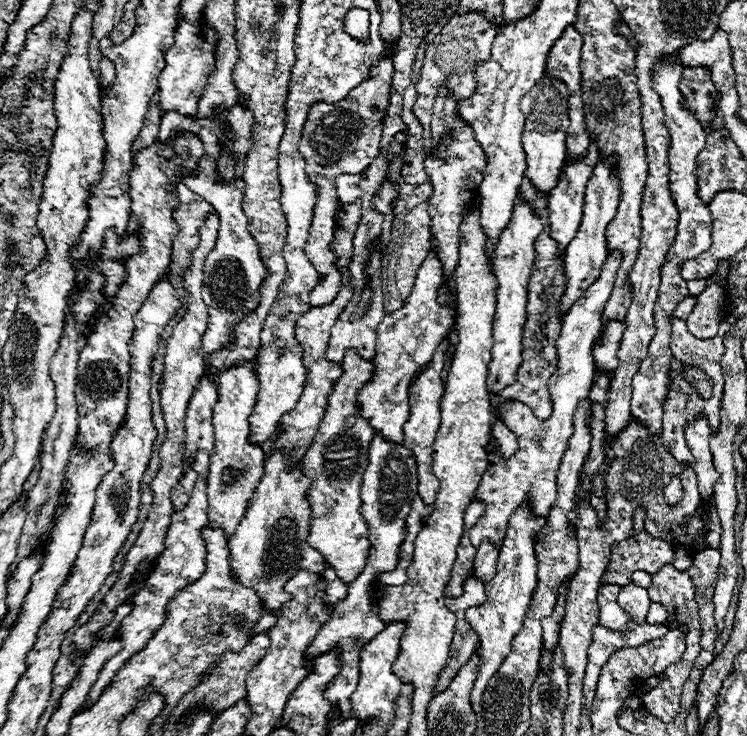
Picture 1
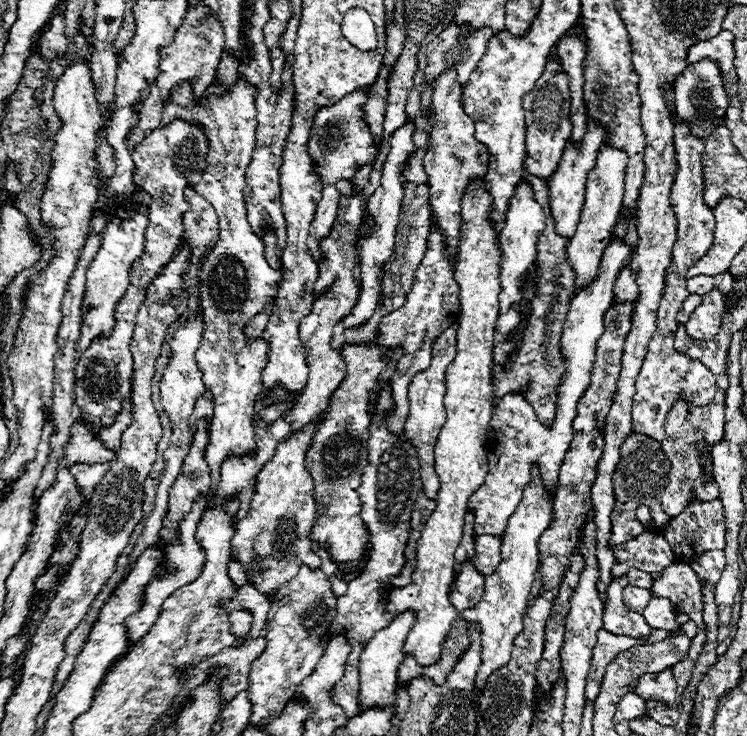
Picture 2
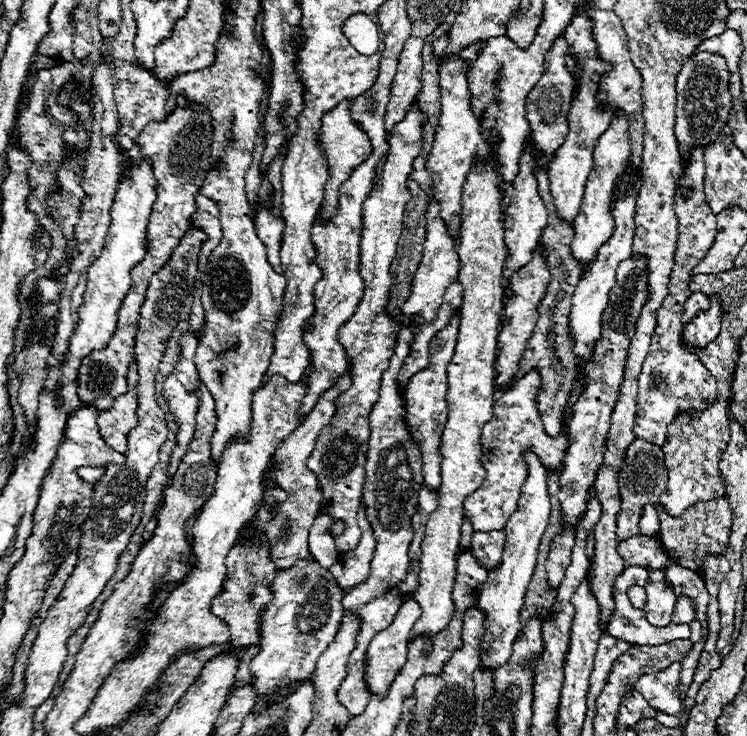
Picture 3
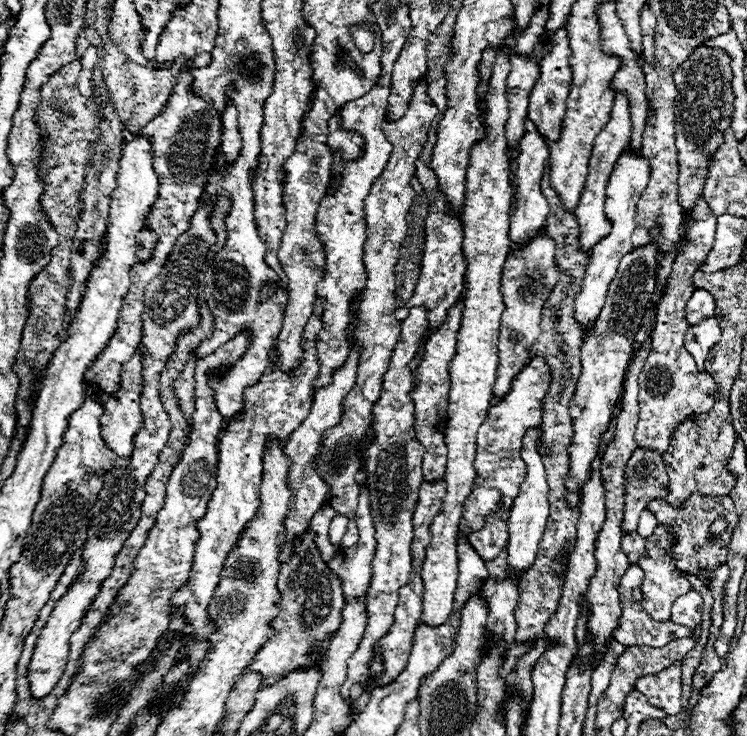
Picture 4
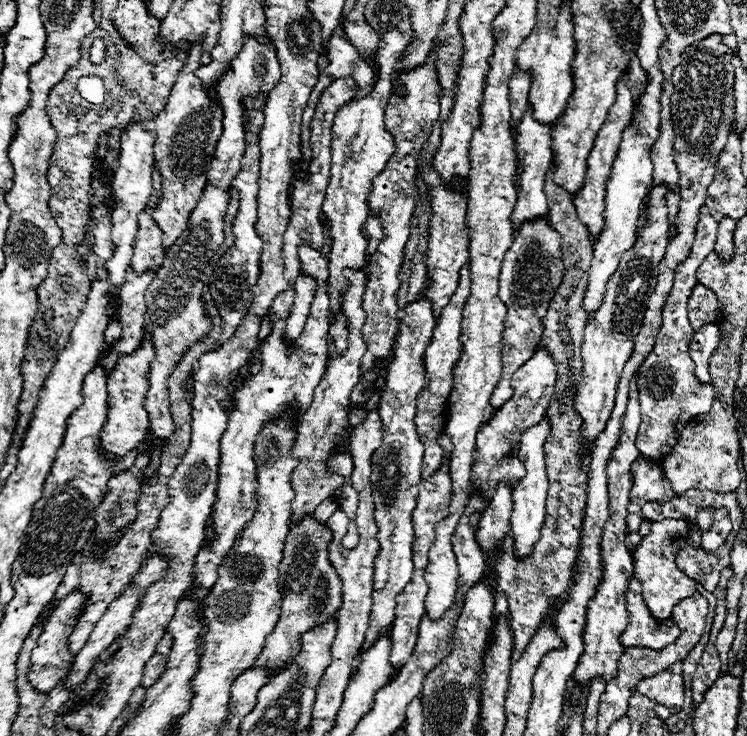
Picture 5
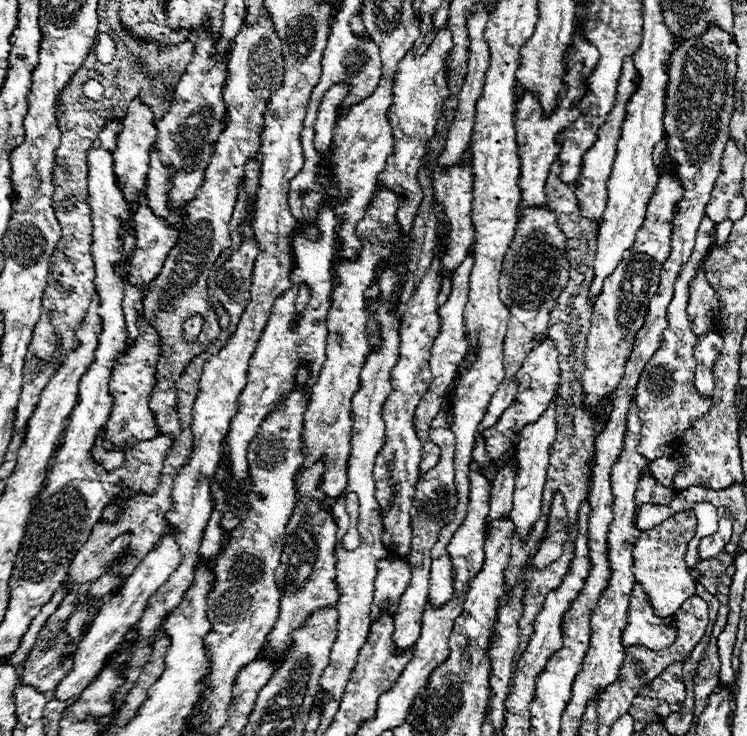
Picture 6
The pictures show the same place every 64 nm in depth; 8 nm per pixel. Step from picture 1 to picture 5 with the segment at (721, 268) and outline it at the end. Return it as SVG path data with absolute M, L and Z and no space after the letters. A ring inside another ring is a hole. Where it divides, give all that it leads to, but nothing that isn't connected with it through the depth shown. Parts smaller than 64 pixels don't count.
M706 324L700 330L694 330L692 342L690 342L690 356L696 364L696 376L700 382L712 382L708 374L708 362L712 352L720 344L720 330L716 324Z

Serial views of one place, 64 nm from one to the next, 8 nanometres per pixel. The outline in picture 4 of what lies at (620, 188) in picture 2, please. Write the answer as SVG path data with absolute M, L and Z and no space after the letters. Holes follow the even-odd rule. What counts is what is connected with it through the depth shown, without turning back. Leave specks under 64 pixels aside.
M624 92L616 94L616 102L610 114L610 122L604 126L604 130L598 134L594 148L592 148L592 156L590 156L590 172L580 196L580 204L576 206L574 214L576 220L580 224L580 248L584 252L592 252L592 248L612 230L610 220L606 218L604 212L604 202L606 202L606 186L608 180L612 176L612 170L620 158L620 154L628 148L630 144L630 108L628 108L628 96Z

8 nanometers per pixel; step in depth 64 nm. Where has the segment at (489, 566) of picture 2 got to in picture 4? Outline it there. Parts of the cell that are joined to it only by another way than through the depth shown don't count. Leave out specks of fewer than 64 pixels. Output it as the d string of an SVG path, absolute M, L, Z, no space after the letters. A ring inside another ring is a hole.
M494 514L488 518L486 526L478 532L472 532L468 536L470 544L474 544L474 550L478 550L478 556L484 562L494 560L502 548L508 544L508 526L506 522L500 522Z

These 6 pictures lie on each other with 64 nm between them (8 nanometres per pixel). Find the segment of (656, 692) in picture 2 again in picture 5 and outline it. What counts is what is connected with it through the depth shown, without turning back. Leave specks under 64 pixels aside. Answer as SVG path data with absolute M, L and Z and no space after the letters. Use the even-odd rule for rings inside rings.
M674 662L674 666L662 670L654 678L642 678L636 690L648 696L652 702L662 702L662 706L666 706L672 714L680 712L684 698L682 662Z

